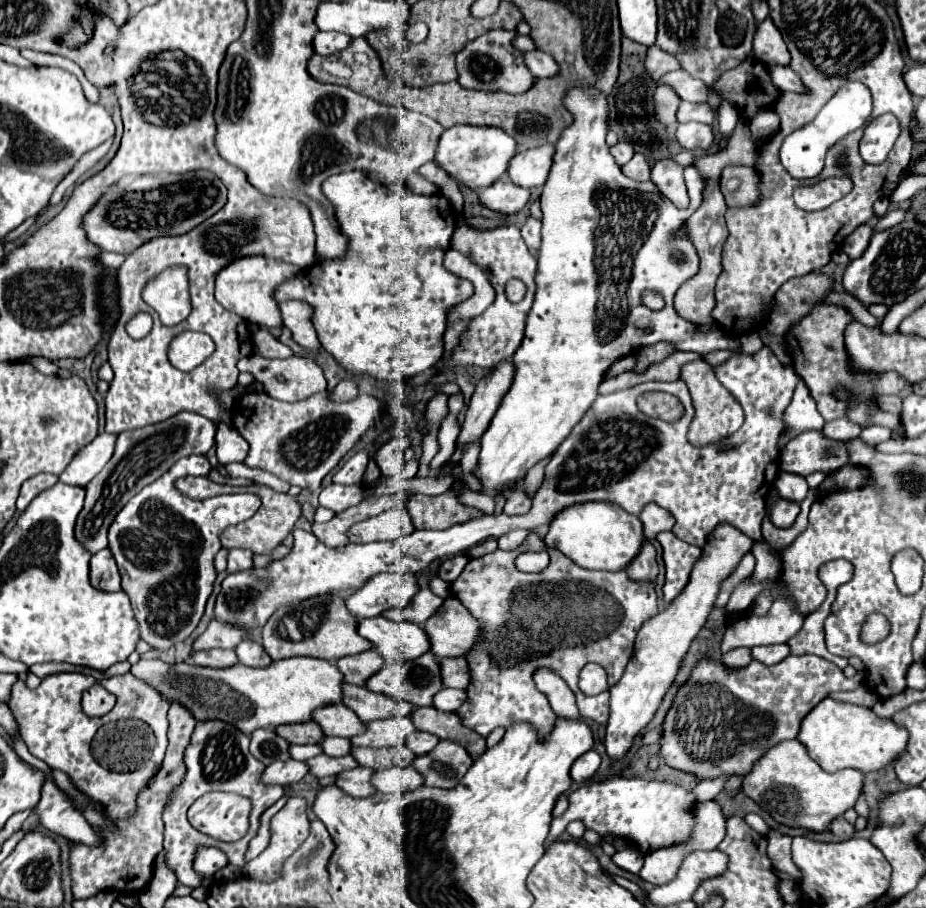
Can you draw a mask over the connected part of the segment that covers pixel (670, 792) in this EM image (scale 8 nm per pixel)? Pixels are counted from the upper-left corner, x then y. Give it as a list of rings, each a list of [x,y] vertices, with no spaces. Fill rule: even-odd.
[[[609,776],[605,780],[589,782],[575,792],[569,794],[569,808],[553,818],[551,832],[547,838],[547,846],[555,842],[571,820],[583,820],[587,828],[603,834],[617,834],[629,838],[643,854],[651,850],[671,846],[675,842],[687,840],[693,828],[693,816],[689,808],[695,804],[691,792],[683,790],[681,786],[659,782],[659,780],[643,780],[643,778],[623,778],[623,776]],[[649,828],[649,840],[645,830]]]

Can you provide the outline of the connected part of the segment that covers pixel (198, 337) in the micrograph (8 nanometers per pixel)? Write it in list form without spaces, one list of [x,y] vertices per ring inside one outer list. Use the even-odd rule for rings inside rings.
[[[185,331],[177,334],[169,346],[169,362],[179,370],[193,370],[215,350],[211,337],[202,332]]]

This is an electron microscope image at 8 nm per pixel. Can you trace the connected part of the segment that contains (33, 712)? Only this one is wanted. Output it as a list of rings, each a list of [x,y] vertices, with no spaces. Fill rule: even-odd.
[[[131,672],[115,678],[103,678],[99,682],[87,674],[51,674],[41,680],[37,690],[29,690],[25,682],[19,680],[11,690],[9,708],[17,724],[21,726],[21,738],[25,740],[29,752],[39,760],[47,762],[51,768],[59,768],[67,772],[73,784],[83,794],[103,804],[113,816],[127,816],[135,808],[135,798],[141,792],[141,788],[145,788],[147,782],[161,768],[167,748],[169,702],[151,686],[137,680]],[[95,684],[101,684],[107,692],[117,696],[115,708],[101,718],[89,718],[81,710],[81,694]]]

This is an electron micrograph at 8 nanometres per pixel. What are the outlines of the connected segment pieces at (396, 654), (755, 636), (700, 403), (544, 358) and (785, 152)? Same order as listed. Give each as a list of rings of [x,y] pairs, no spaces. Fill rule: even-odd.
[[[383,616],[359,620],[357,632],[369,640],[387,664],[399,660],[415,660],[429,650],[427,634],[411,622],[395,622]]]
[[[775,600],[765,616],[747,614],[735,624],[727,626],[721,642],[721,652],[729,652],[739,646],[781,644],[795,636],[803,626],[803,616],[795,614],[783,600]]]
[[[687,362],[681,368],[681,378],[687,382],[695,406],[695,418],[687,434],[693,446],[707,446],[707,442],[719,442],[719,438],[727,438],[727,434],[733,434],[739,430],[739,426],[743,426],[743,408],[739,406],[739,402],[735,402],[735,396],[715,378],[707,362]]]
[[[595,86],[571,88],[563,98],[563,106],[573,114],[573,122],[561,132],[561,138],[555,144],[553,166],[541,194],[543,242],[537,256],[539,266],[535,278],[535,302],[527,316],[525,338],[513,356],[517,368],[513,386],[505,394],[487,432],[481,436],[477,478],[481,480],[485,494],[491,496],[501,494],[503,484],[523,478],[533,464],[555,452],[555,448],[567,438],[573,426],[595,402],[597,386],[615,360],[659,340],[669,340],[679,350],[697,354],[709,354],[713,350],[735,352],[741,348],[739,338],[725,332],[695,334],[695,326],[681,318],[673,308],[673,296],[679,286],[697,274],[699,256],[689,240],[675,240],[671,232],[687,222],[687,218],[701,206],[703,178],[693,166],[685,168],[685,182],[691,202],[685,210],[677,208],[669,198],[663,198],[663,194],[659,194],[651,182],[629,180],[613,162],[609,146],[605,144],[609,108],[607,96],[601,90],[595,90]],[[675,252],[681,252],[681,260],[675,258]],[[679,264],[685,270],[673,270],[673,266]],[[645,290],[661,294],[665,308],[659,312],[647,308],[643,304]]]
[[[847,82],[841,86],[839,92],[823,106],[823,110],[807,124],[801,126],[799,130],[791,132],[781,146],[781,162],[789,170],[793,178],[813,178],[823,170],[825,154],[829,152],[831,146],[835,146],[841,138],[847,134],[855,132],[865,124],[865,120],[871,116],[871,94],[867,86],[861,82]]]

